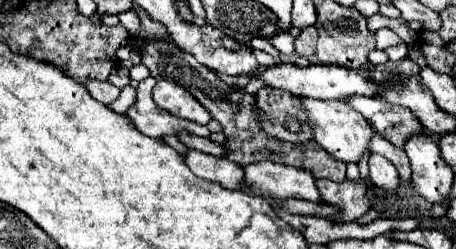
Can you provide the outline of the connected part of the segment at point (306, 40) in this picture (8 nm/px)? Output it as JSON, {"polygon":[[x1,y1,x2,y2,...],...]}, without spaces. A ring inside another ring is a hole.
{"polygon":[[315,26,303,28,301,36,295,38,295,52,299,56,309,58,309,56,315,54,315,44,317,44,317,30,315,30]]}

